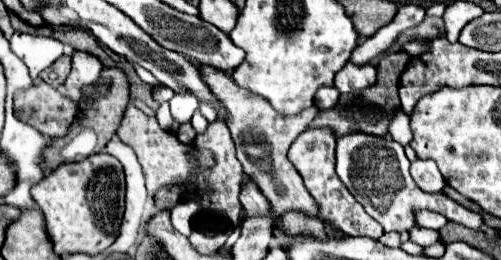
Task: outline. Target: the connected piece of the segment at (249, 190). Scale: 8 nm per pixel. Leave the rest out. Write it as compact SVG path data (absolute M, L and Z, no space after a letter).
M245 176L247 186L241 190L241 204L245 208L247 214L267 214L269 212L269 202L265 200L265 196L259 192L259 188Z

